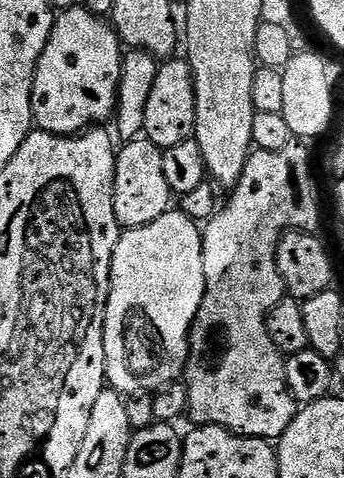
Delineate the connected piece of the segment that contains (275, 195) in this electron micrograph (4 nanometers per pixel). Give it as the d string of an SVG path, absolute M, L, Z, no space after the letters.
M294 141L290 145L286 145L286 149L278 149L278 153L270 153L269 151L258 151L253 150L251 154L249 154L248 160L246 161L246 169L242 173L242 177L236 183L234 190L231 192L232 195L228 199L228 204L221 206L219 210L217 210L216 214L212 216L211 219L207 220L203 224L202 234L204 237L204 272L206 273L206 293L202 297L202 305L198 309L198 317L194 321L194 325L192 326L192 336L190 337L190 349L188 350L188 364L184 367L184 373L182 376L182 381L188 387L188 410L186 412L187 418L192 418L191 421L196 425L207 425L210 427L224 427L228 431L233 431L235 435L246 435L250 439L266 439L269 441L279 440L280 436L286 433L286 429L290 425L290 421L294 421L294 417L296 416L298 410L298 404L296 399L290 393L290 389L288 388L288 382L286 381L286 369L284 368L284 360L285 355L279 351L274 345L274 341L270 341L270 329L268 328L268 315L274 309L274 305L278 305L278 301L282 301L286 297L286 292L284 290L284 282L282 281L282 273L278 273L278 265L276 264L276 250L278 249L278 245L280 244L280 238L286 234L289 229L295 229L297 231L307 231L309 233L315 232L317 230L316 226L320 223L320 199L316 196L316 187L312 184L312 167L308 164L308 151L303 142Z

